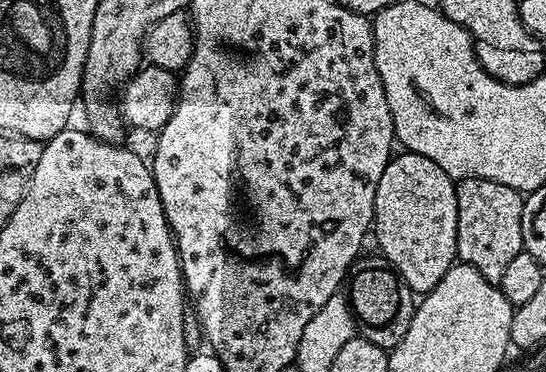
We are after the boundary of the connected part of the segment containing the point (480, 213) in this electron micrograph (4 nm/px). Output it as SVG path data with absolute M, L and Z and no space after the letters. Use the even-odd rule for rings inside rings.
M466 178L457 182L458 225L456 226L457 258L464 263L470 263L491 283L499 284L506 269L515 254L523 250L521 213L523 194L508 185L501 185L486 178Z

